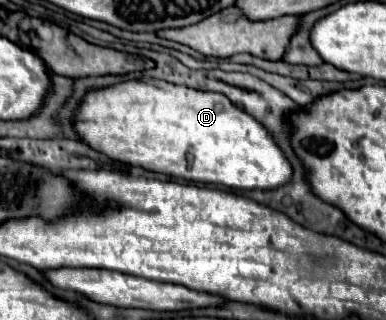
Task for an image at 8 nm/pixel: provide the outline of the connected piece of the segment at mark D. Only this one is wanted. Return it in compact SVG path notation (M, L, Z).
M125 80L107 88L89 90L73 114L75 132L89 148L109 156L111 160L141 166L149 172L169 174L203 184L223 184L227 188L275 188L291 178L291 166L283 152L275 146L269 132L247 112L239 110L227 96L217 92L193 90L169 84L165 80Z

